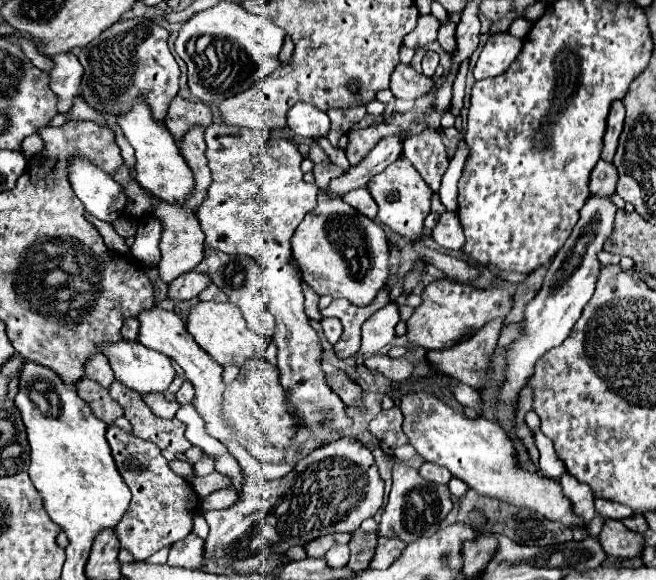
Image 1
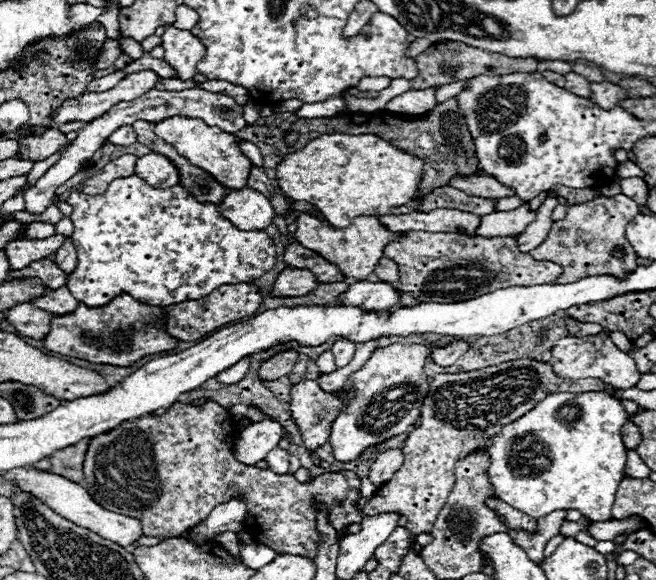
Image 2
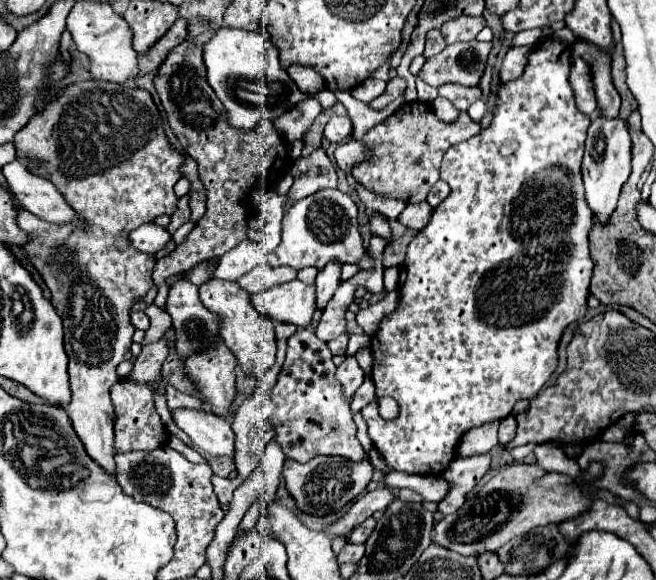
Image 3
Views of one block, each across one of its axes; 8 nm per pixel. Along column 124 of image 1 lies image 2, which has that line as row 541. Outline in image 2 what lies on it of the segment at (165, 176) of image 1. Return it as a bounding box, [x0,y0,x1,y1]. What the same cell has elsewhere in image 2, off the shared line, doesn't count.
[4,468,144,548]

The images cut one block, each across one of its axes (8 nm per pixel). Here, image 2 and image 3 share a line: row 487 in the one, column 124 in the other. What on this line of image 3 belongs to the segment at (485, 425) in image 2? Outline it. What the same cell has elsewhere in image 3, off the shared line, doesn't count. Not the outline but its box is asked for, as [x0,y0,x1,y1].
[110,380,168,452]

